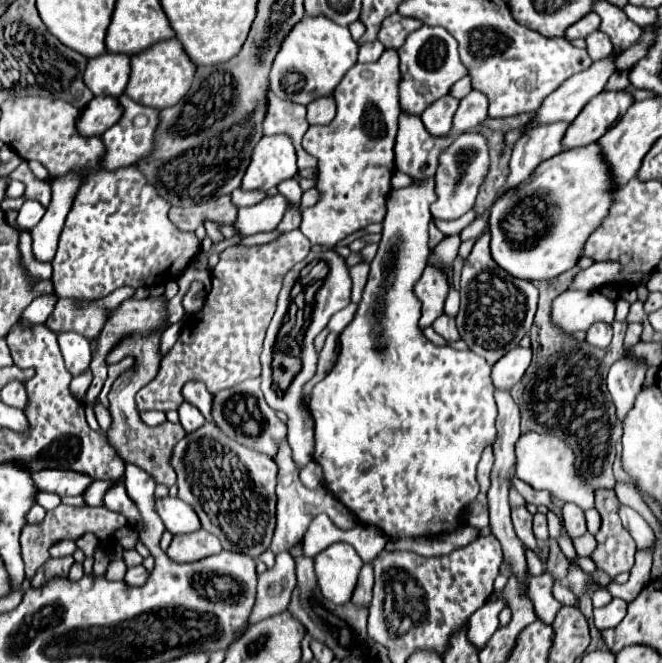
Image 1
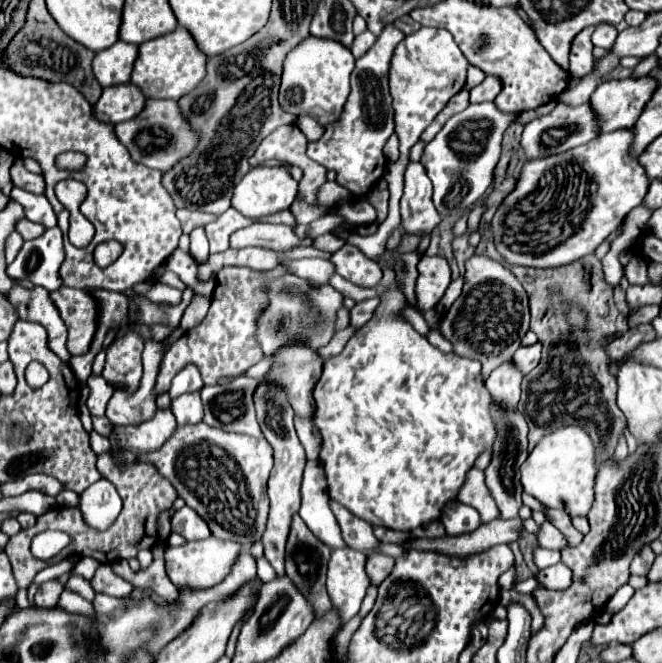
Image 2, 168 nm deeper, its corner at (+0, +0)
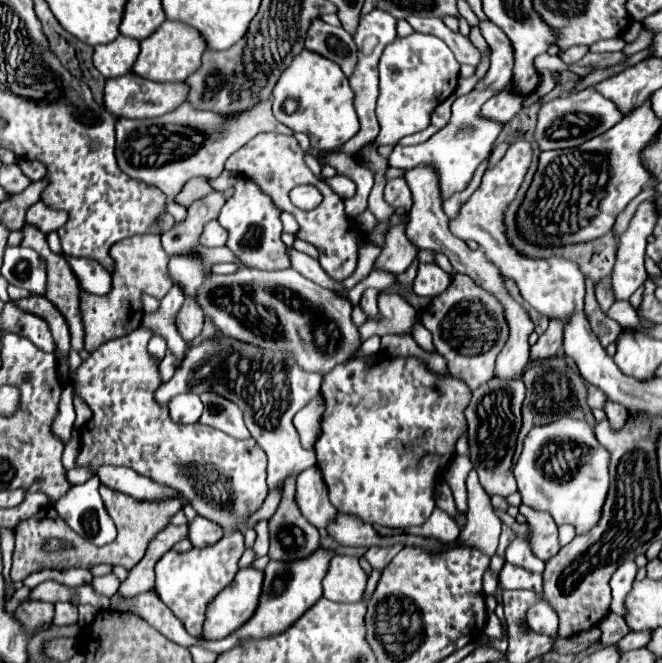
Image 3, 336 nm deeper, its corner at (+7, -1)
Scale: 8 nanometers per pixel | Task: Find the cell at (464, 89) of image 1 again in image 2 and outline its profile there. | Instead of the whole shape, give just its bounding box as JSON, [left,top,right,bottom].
[465,65,487,89]

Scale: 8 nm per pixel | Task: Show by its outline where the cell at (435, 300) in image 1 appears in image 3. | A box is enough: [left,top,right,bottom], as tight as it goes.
[414,262,450,296]

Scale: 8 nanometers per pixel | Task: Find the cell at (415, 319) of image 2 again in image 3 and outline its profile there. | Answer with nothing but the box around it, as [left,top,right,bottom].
[360,288,380,320]

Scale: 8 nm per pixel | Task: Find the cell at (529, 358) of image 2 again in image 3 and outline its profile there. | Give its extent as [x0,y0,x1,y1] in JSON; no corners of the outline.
[530,320,562,360]

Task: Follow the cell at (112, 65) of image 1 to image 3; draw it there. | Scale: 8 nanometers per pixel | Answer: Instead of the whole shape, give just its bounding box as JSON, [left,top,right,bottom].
[92,36,140,78]

